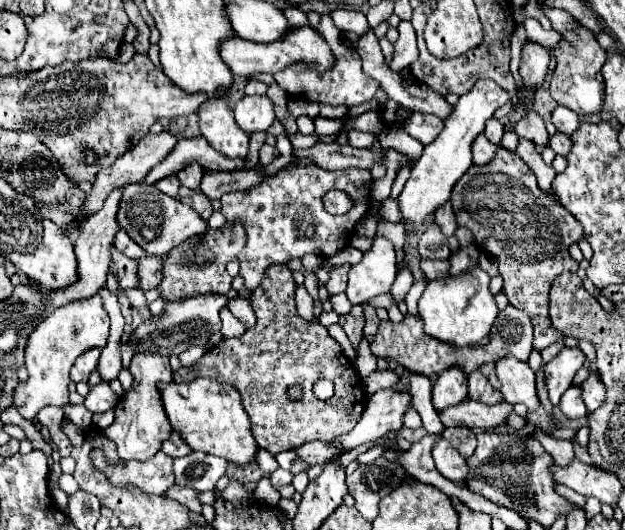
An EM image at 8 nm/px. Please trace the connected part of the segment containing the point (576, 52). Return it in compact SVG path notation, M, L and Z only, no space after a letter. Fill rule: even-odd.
M577 22L577 26L569 32L563 32L557 46L551 50L557 66L551 78L551 96L557 104L571 108L577 114L593 114L599 112L603 106L603 76L601 66L607 60L607 52L599 46L595 34L587 30L583 24Z

